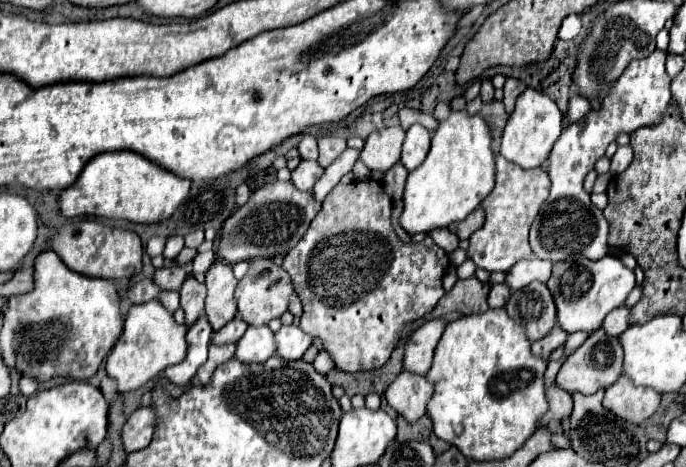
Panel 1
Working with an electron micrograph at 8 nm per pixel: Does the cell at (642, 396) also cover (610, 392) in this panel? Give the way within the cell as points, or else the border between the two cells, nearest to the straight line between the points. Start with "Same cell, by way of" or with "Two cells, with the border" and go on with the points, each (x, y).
Same cell, by way of (626, 386)

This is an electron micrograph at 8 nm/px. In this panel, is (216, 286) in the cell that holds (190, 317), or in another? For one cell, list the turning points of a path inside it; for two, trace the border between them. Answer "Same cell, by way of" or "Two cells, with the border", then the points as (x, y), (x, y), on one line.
Two cells, with the border (204, 283), (207, 290), (207, 298), (205, 301), (205, 314)

